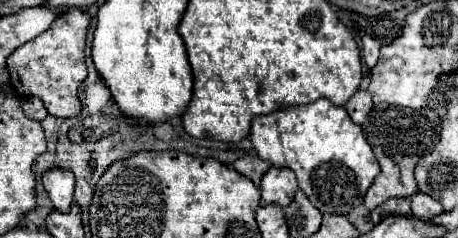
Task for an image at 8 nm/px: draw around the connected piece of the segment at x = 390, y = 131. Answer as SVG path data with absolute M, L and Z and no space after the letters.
M377 104L371 108L369 116L363 122L363 132L373 148L373 154L381 166L381 174L371 184L371 190L365 194L365 206L369 210L381 206L389 198L409 198L417 192L417 184L413 178L415 164L427 156L435 144L439 142L441 118L433 108L401 108L391 104Z

